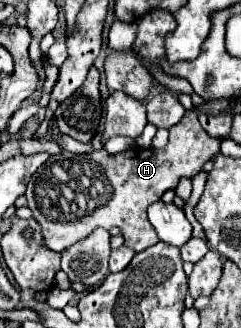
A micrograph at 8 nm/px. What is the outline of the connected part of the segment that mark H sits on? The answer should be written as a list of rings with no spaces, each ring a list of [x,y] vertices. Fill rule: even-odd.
[[[186,112],[184,118],[170,128],[170,140],[160,150],[132,148],[120,154],[108,154],[102,148],[90,154],[60,152],[50,156],[50,160],[34,172],[26,188],[28,208],[42,228],[46,248],[62,252],[78,242],[78,238],[86,238],[97,227],[106,230],[120,228],[120,232],[124,232],[124,246],[130,246],[136,252],[154,246],[158,236],[146,218],[146,208],[152,202],[158,202],[166,190],[174,190],[182,176],[192,178],[198,174],[202,164],[220,152],[220,142],[222,140],[218,138],[206,136],[196,112]],[[64,186],[72,190],[72,196],[66,194]],[[86,208],[96,210],[86,214]]]

